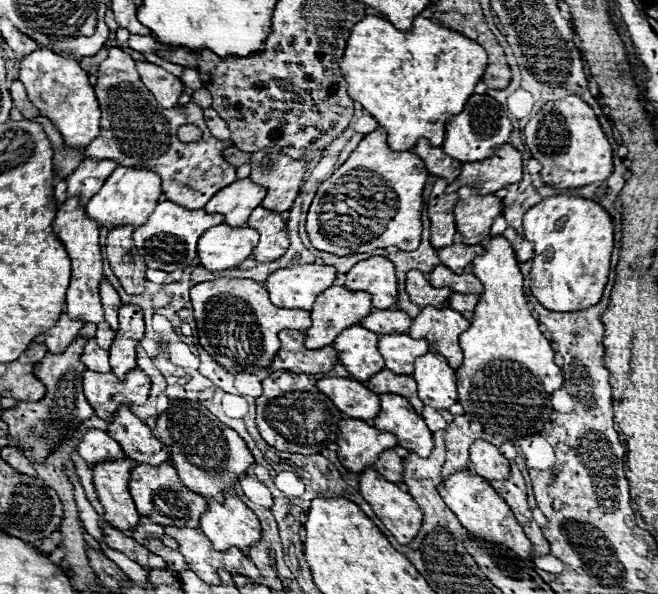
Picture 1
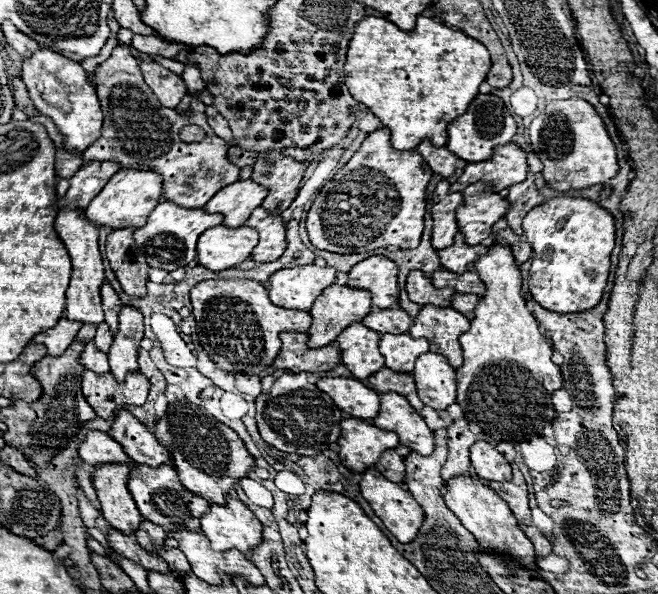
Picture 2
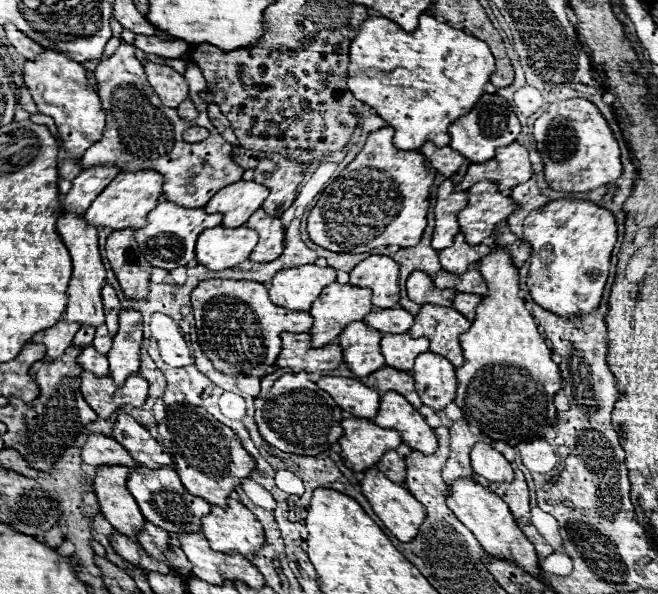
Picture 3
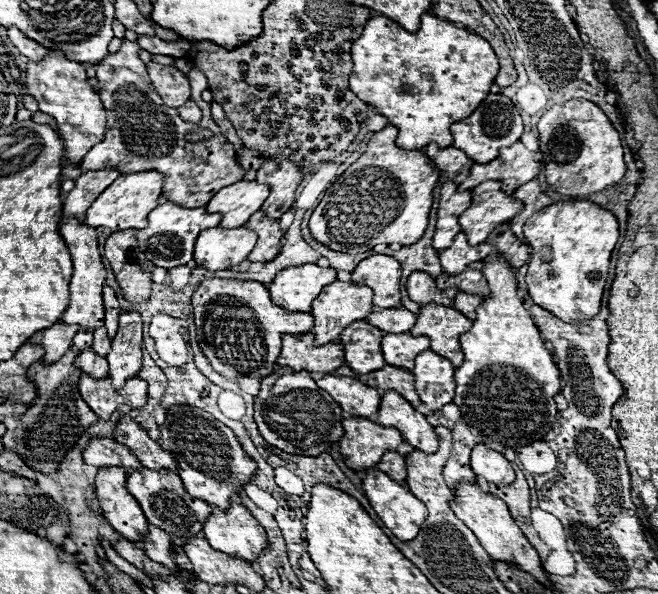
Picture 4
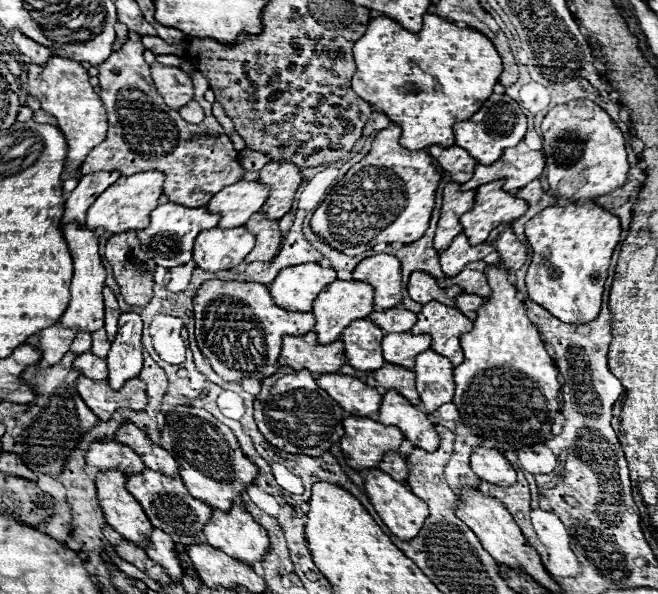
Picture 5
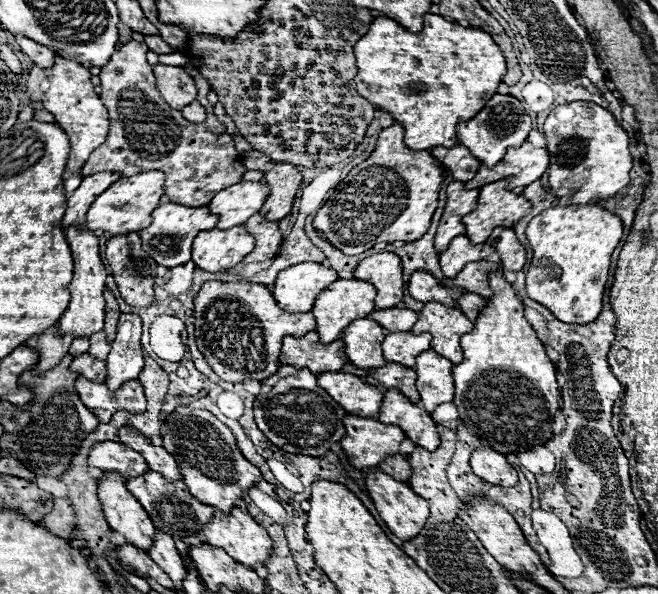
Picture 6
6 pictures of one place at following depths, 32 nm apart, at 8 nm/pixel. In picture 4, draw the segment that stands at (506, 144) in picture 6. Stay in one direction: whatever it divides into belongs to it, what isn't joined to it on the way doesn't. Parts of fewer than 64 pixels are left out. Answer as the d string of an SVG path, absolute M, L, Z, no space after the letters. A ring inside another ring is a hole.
M488 94L468 118L454 122L450 126L450 132L452 132L452 138L454 138L452 146L462 150L468 158L472 158L474 162L480 164L480 162L490 162L492 158L496 158L498 148L512 146L514 142L518 142L520 134L524 132L524 124L522 124L518 108L506 96Z

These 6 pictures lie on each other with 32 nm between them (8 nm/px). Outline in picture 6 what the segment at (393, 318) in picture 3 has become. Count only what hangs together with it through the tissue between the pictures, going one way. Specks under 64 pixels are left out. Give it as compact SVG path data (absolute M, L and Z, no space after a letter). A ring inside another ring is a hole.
M386 308L386 310L374 310L368 318L378 322L388 332L404 332L412 330L412 326L418 320L418 314L408 308Z

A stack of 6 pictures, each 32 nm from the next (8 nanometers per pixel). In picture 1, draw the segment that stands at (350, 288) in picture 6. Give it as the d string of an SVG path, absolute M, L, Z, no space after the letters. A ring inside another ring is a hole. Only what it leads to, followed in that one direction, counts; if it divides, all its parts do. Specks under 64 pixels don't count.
M330 286L314 302L312 326L306 330L304 346L308 350L330 346L342 330L360 324L370 310L368 292L350 292L344 286Z

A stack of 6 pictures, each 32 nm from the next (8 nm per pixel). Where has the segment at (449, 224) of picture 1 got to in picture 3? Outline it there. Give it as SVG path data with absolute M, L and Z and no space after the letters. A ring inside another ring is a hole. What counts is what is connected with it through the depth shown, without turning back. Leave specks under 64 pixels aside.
M444 180L438 186L436 192L436 204L434 204L434 236L432 236L432 246L436 250L448 248L454 244L454 236L460 232L456 214L460 208L466 206L466 194L464 192L454 192L452 182Z

